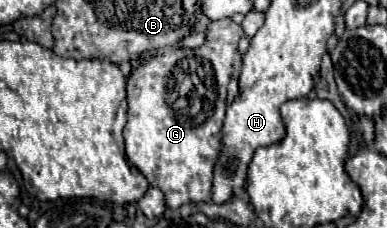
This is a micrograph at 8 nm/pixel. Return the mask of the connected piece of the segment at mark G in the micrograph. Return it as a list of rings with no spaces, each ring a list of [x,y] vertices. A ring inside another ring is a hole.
[[[231,18],[215,20],[207,26],[207,38],[197,48],[165,50],[159,56],[145,60],[137,72],[127,80],[127,124],[123,128],[125,152],[133,166],[149,180],[151,186],[163,190],[167,206],[177,208],[187,202],[211,202],[211,184],[215,160],[221,154],[221,126],[225,118],[225,98],[231,72],[241,66],[237,42],[241,26]]]

